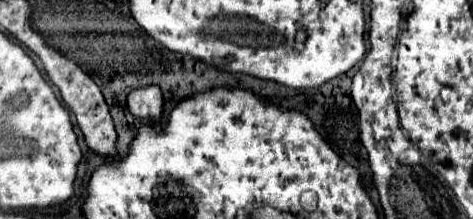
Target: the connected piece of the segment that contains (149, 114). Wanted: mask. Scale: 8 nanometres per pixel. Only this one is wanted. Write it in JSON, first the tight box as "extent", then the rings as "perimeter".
{"extent":[127,86,163,122],"perimeter":[[[145,86],[133,90],[127,96],[127,106],[135,118],[159,122],[163,116],[163,96],[159,86]]]}

